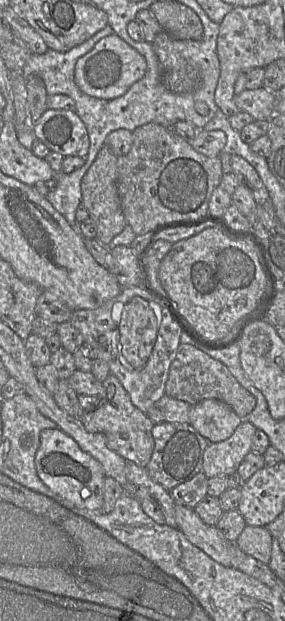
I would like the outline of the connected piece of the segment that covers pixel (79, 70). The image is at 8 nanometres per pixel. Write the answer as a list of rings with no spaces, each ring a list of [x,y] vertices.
[[[114,33],[99,40],[91,51],[77,60],[74,79],[84,93],[111,100],[124,95],[135,82],[144,77],[146,70],[145,58]]]

